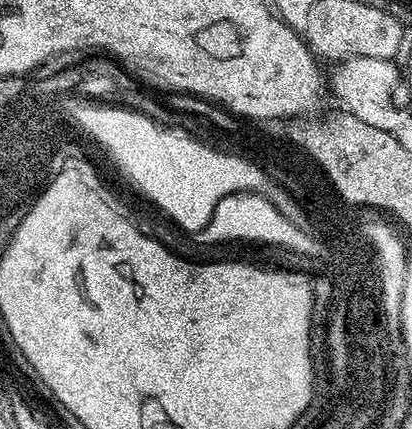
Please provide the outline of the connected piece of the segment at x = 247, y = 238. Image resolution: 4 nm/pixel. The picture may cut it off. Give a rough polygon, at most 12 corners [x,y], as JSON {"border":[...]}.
{"border":[[257,191],[221,197],[203,243],[268,243],[316,261],[325,245]]}

